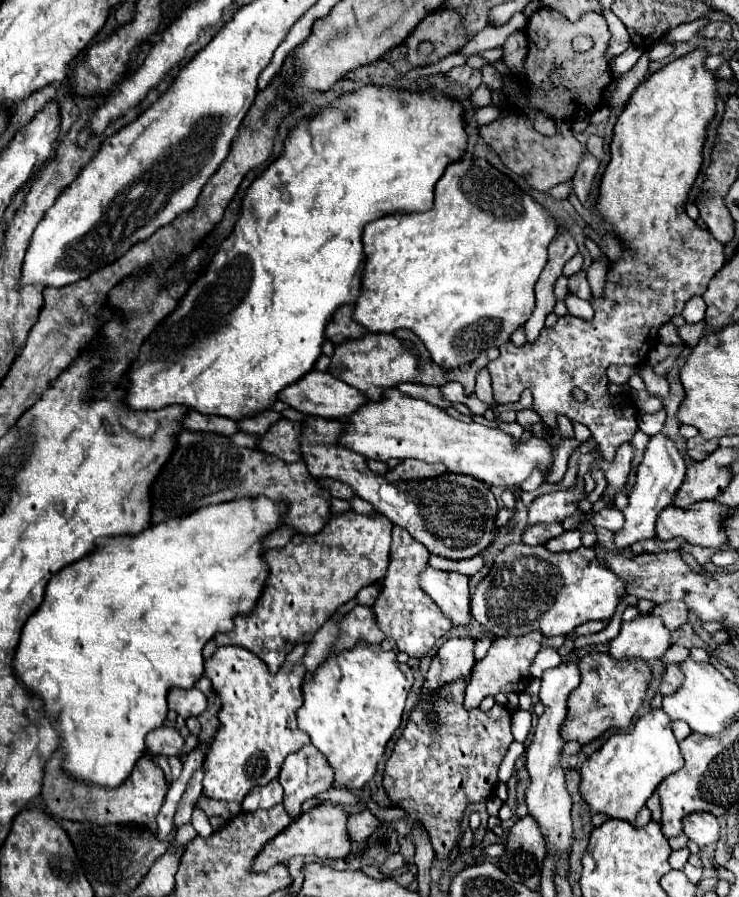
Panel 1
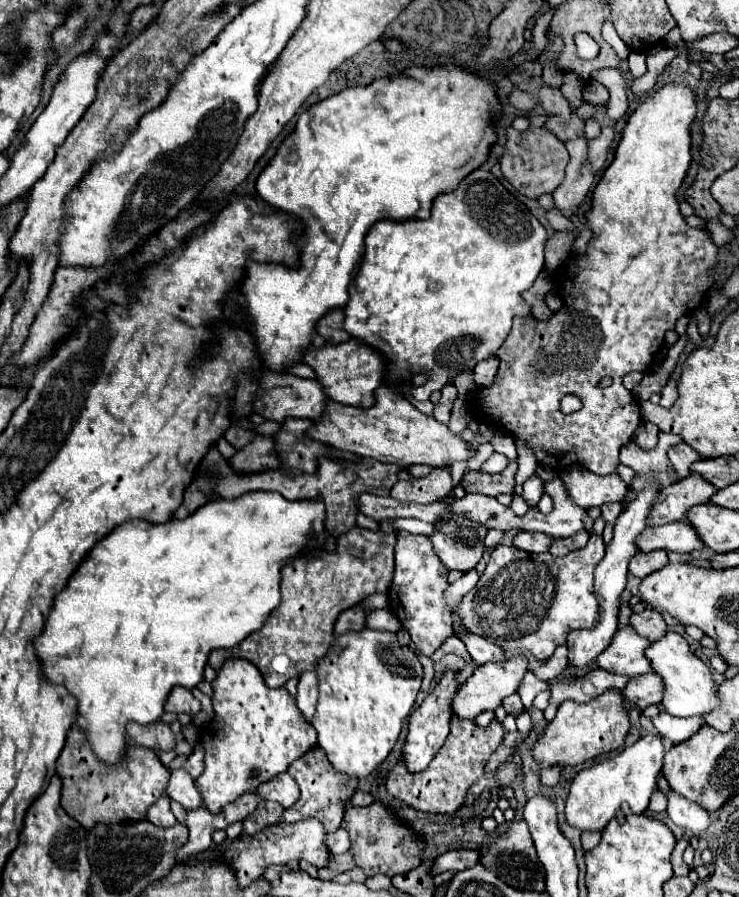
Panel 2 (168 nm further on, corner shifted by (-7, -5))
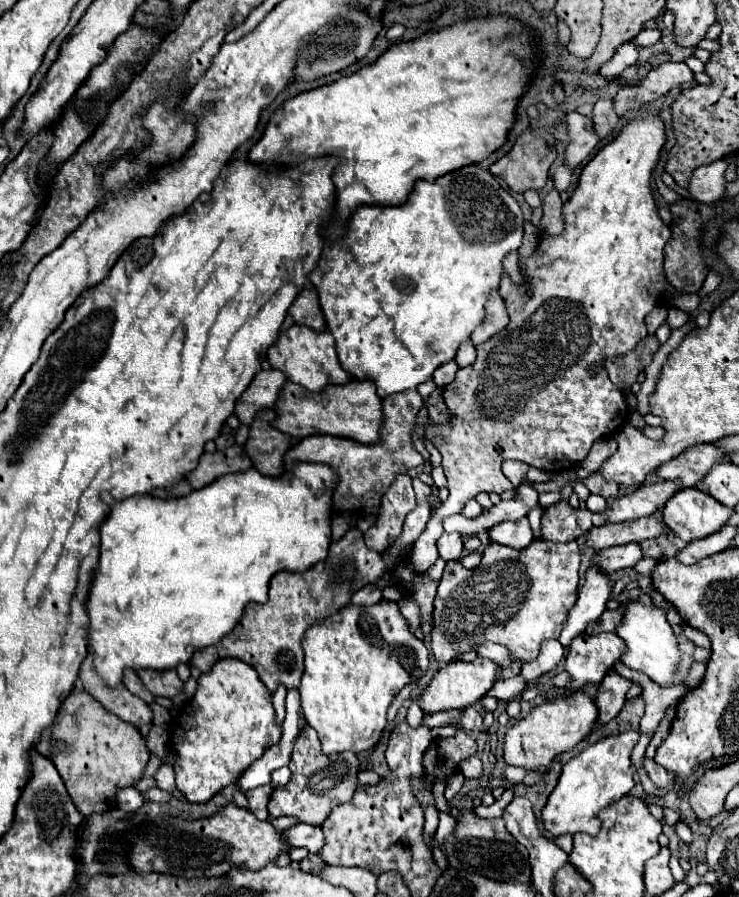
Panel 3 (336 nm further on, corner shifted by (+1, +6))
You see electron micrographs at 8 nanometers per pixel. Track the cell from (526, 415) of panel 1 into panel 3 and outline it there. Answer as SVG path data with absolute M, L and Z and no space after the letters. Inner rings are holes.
M505 461L503 463L503 473L513 483L513 487L521 485L521 481L525 479L527 469L529 469L529 465L523 463L523 461Z

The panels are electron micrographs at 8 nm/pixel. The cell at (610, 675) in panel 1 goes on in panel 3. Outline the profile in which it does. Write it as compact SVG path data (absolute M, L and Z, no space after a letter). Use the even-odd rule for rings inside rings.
M583 691L561 695L551 701L545 701L543 705L533 707L531 713L525 719L521 719L517 725L513 725L505 735L507 765L517 765L533 771L547 769L559 753L573 749L593 731L593 727L597 725L597 717L599 709L595 705L595 699L591 699Z

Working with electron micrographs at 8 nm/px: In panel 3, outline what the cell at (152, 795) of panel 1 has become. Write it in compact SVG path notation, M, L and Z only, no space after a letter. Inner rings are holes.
M77 689L63 701L53 727L41 735L35 749L53 761L67 793L85 817L95 813L95 807L101 803L115 803L119 789L133 787L143 777L151 757L137 727L113 717L113 713L105 711L87 691Z

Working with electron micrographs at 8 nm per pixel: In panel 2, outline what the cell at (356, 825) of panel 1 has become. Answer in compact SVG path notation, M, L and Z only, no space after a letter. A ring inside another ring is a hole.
M339 828L337 832L327 834L327 838L325 838L325 840L327 840L327 842L325 842L325 846L329 848L331 856L343 854L343 852L347 852L347 850L349 850L349 846L351 846L347 832L345 832L345 830L341 830L341 828Z

